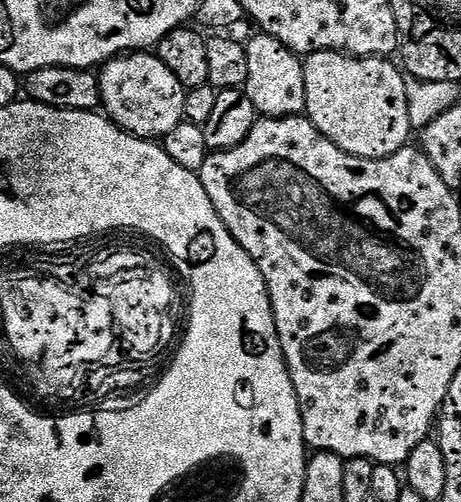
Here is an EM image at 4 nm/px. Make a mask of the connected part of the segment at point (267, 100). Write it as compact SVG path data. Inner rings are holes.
M263 31L257 37L247 38L244 50L250 75L243 91L254 103L260 117L298 117L307 110L306 75L304 62L276 37Z

